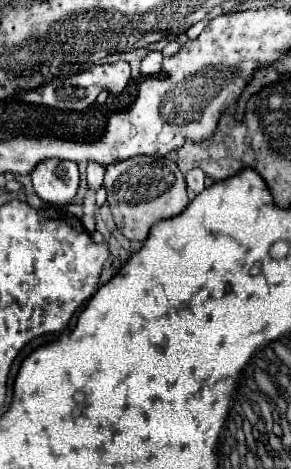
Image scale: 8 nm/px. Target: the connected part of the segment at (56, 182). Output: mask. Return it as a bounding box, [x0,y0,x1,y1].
[31,159,79,207]

